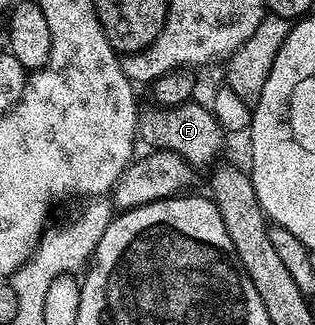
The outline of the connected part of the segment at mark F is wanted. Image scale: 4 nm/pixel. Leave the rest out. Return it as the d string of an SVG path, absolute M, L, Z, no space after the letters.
M196 102L172 104L170 106L150 106L139 112L137 136L140 141L148 144L148 149L171 151L179 155L195 170L214 165L220 159L219 151L223 148L225 131L210 107L203 108Z

